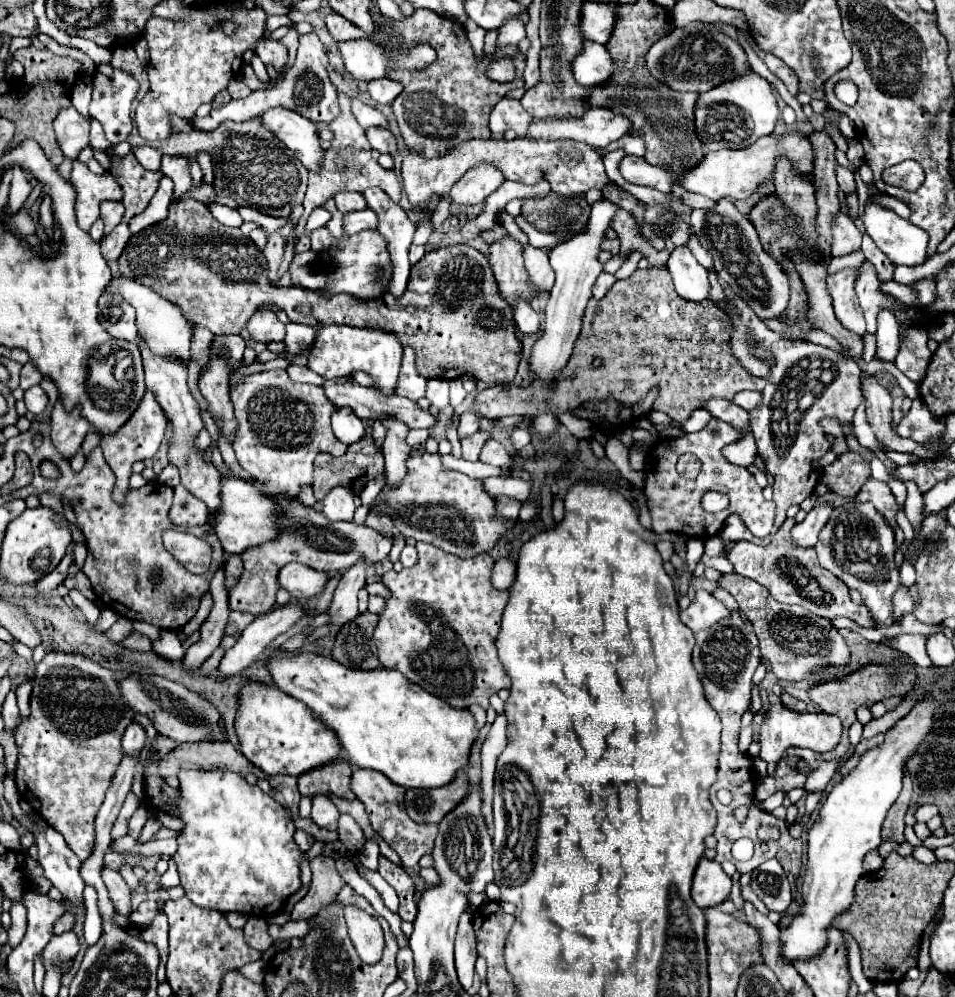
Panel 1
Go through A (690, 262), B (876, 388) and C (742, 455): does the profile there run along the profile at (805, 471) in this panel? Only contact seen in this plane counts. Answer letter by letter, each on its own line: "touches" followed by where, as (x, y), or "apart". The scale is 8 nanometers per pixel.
A: touches (709, 283)
B: touches (861, 387)
C: touches (754, 438)

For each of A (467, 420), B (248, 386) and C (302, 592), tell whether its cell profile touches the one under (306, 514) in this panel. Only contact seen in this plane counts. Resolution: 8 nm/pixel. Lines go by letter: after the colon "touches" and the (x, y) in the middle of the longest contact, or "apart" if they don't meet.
A: apart
B: touches (288, 501)
C: touches (297, 562)

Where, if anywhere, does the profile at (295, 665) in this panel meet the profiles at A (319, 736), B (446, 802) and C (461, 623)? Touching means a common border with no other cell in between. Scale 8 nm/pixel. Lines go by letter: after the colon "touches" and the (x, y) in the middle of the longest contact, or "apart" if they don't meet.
A: touches (315, 715)
B: touches (436, 787)
C: touches (423, 688)

